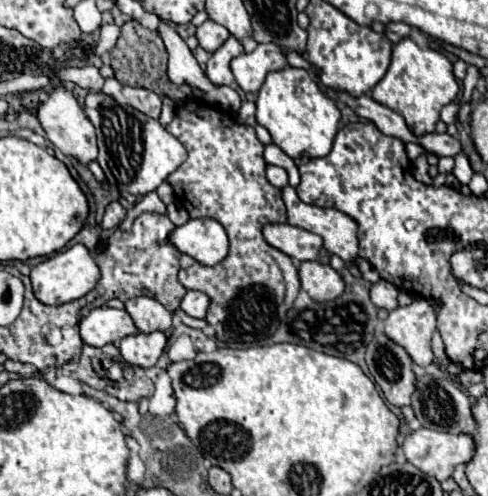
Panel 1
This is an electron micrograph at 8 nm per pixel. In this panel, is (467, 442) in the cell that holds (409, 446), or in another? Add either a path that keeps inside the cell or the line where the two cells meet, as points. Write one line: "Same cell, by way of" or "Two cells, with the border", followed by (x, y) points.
Same cell, by way of (445, 442)

